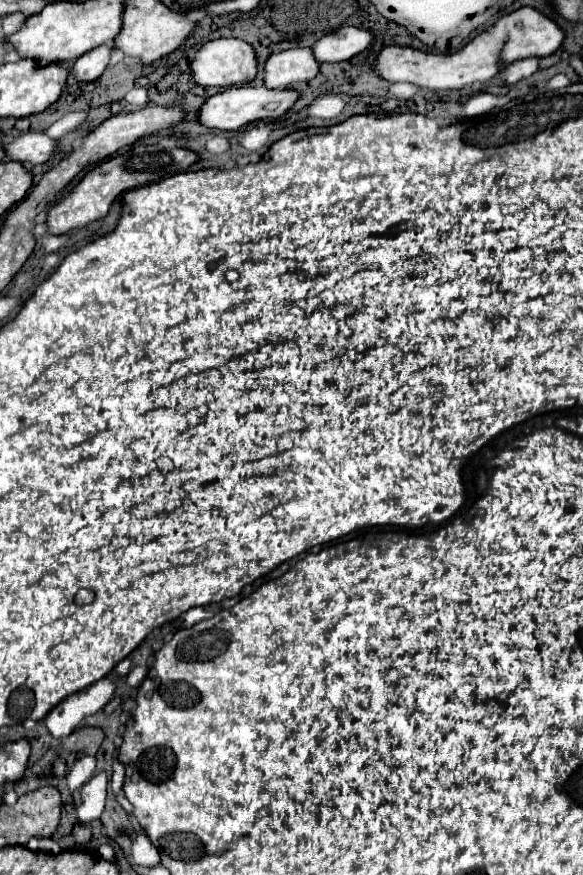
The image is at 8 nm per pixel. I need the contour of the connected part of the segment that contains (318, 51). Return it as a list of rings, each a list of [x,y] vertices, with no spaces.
[[[340,27],[338,31],[324,35],[312,45],[312,55],[318,63],[336,63],[348,61],[366,47],[370,47],[374,35],[358,27]]]

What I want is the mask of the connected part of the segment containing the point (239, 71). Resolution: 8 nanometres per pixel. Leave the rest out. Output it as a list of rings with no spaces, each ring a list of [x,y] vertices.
[[[214,39],[204,43],[188,65],[192,71],[192,81],[202,87],[232,87],[238,83],[248,83],[256,77],[254,49],[240,39]]]

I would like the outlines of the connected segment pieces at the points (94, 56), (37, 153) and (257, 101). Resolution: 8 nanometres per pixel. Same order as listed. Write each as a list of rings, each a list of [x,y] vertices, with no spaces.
[[[100,45],[88,53],[84,53],[80,59],[74,61],[70,75],[76,81],[94,81],[102,75],[102,71],[108,65],[110,59],[110,45]]]
[[[22,133],[14,141],[4,145],[6,159],[18,161],[18,163],[30,163],[30,165],[40,165],[46,163],[48,159],[54,157],[58,141],[46,137],[44,133]]]
[[[232,87],[226,91],[220,91],[212,97],[208,97],[202,107],[198,109],[198,121],[208,129],[220,129],[220,131],[238,131],[242,125],[248,125],[258,119],[272,119],[284,115],[290,105],[300,95],[290,89],[282,91],[270,91],[266,87]]]

